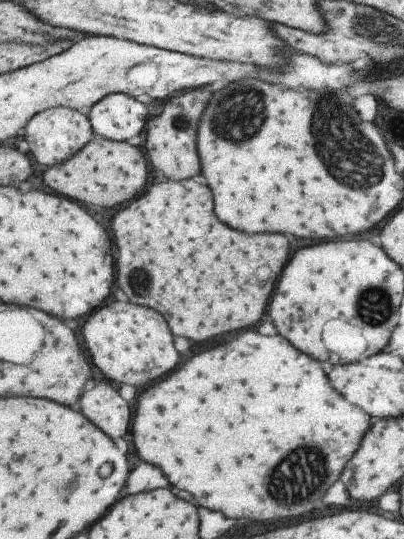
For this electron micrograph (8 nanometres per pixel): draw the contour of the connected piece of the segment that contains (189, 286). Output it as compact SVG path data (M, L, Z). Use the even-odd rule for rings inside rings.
M195 179L151 185L141 199L135 199L113 217L111 229L119 251L117 285L133 303L161 311L165 319L169 319L175 335L197 343L205 343L223 333L253 327L261 321L277 279L291 255L291 243L283 233L249 235L221 223L215 215L211 189Z

